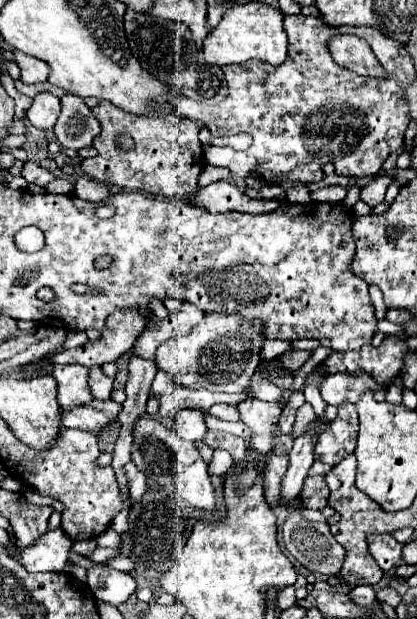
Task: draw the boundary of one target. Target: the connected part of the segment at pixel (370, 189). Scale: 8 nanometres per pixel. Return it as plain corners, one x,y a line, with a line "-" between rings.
377,176
377,178
373,178
369,184
365,184
365,186
361,188
359,198
361,198
365,204
369,204
371,208
375,208
377,204
383,202
385,192
387,192
387,188
389,188
391,182
395,182
391,176

